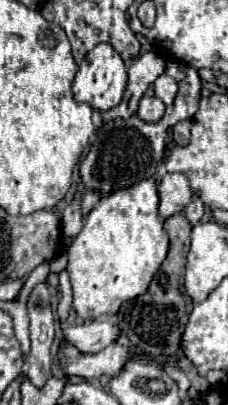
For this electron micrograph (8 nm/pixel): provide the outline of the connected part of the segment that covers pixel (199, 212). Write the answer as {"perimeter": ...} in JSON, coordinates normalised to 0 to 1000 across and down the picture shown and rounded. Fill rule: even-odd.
{"perimeter":[[[846,481],[846,496],[811,511],[803,526],[811,526],[811,536],[829,541],[838,556],[864,556],[882,546],[882,536],[890,536],[890,501],[882,501],[882,491],[864,481]]]}

